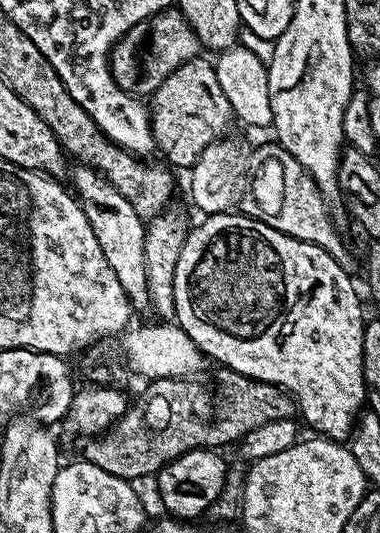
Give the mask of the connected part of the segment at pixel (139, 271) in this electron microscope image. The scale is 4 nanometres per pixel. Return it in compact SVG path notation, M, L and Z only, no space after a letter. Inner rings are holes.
M82 164L76 165L71 172L73 176L72 189L78 198L80 206L93 228L97 242L105 255L105 260L113 272L117 274L117 280L121 288L126 292L134 311L147 310L150 307L148 296L148 274L145 272L145 244L144 232L146 223L140 217L133 204L118 192L113 184L109 183L103 174L95 169Z

